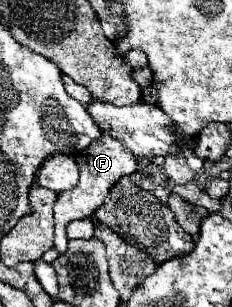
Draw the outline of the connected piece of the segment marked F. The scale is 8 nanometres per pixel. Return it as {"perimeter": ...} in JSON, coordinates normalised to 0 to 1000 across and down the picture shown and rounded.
{"perimeter":[[[440,443],[431,456],[397,463],[353,495],[353,508],[328,508],[328,528],[345,541],[345,593],[336,593],[336,606],[310,612],[310,619],[259,625],[250,651],[233,664],[233,723],[241,723],[233,808],[250,814],[250,827],[284,821],[284,736],[293,736],[293,723],[397,704],[414,691],[414,678],[448,658],[474,606],[500,586],[517,586],[526,573],[586,560],[586,547],[595,547],[586,541],[586,515],[560,495],[543,495],[543,482],[509,456],[491,456],[474,443]]]}

